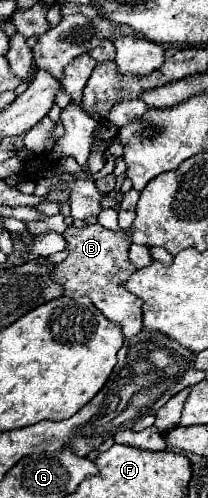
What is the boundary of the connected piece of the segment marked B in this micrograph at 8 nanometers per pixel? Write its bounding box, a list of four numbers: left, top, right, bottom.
[54,224,142,340]

